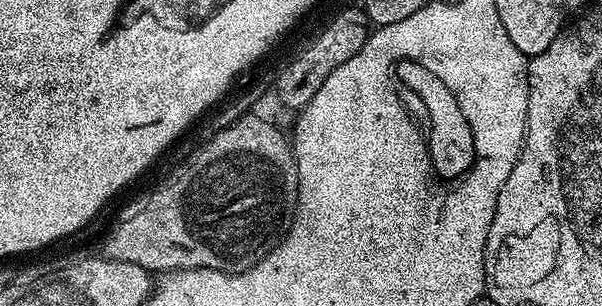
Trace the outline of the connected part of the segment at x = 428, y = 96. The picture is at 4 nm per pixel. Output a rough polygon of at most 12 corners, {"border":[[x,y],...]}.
{"border":[[419,60],[397,78],[423,101],[436,164],[475,158],[475,137],[448,79]]}

